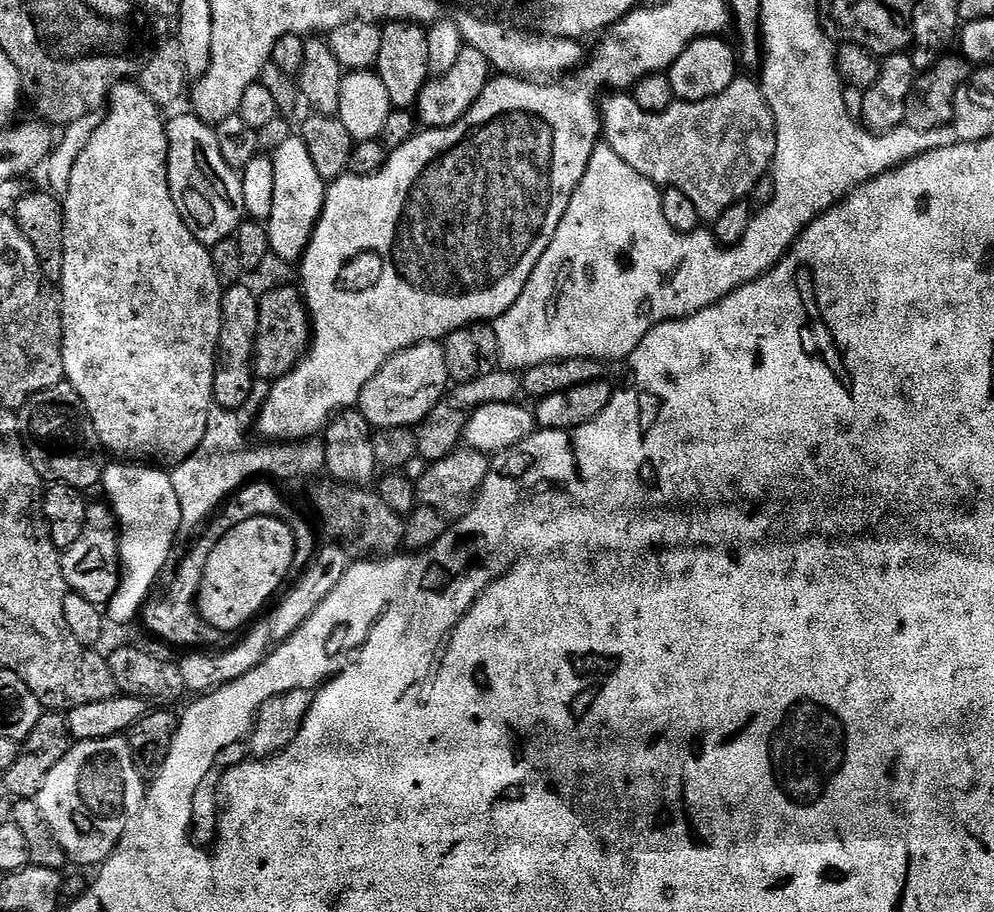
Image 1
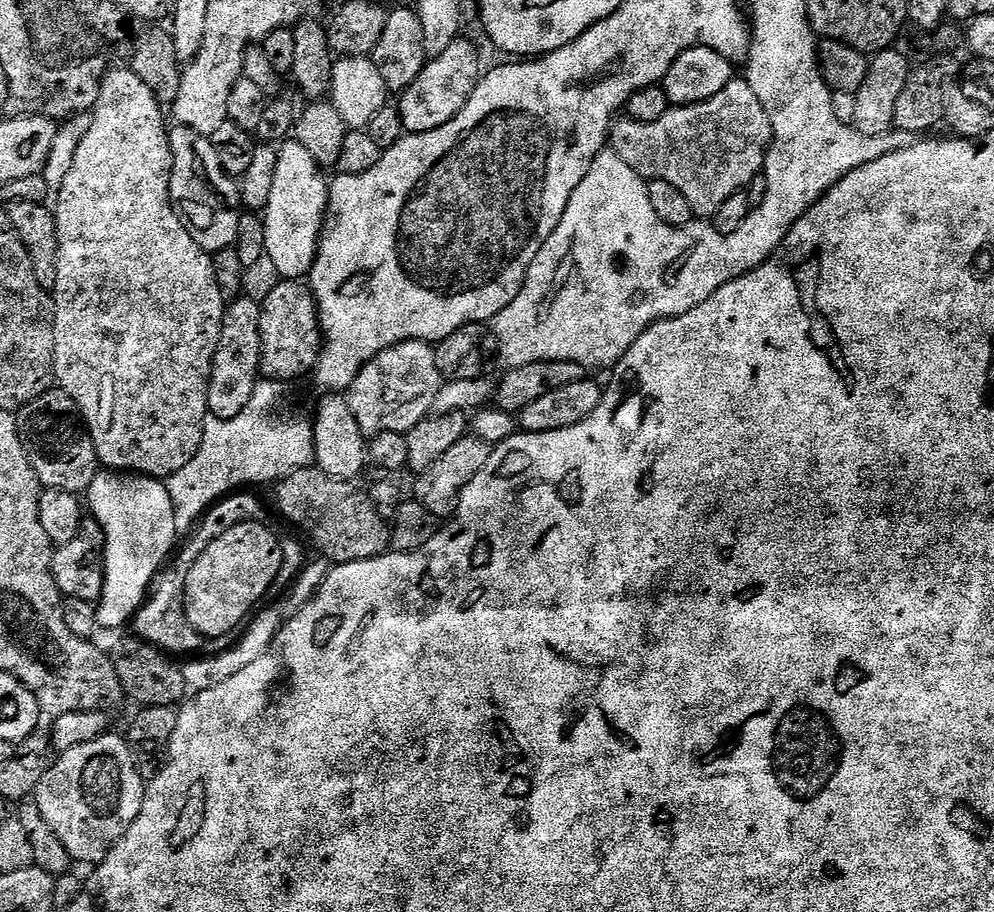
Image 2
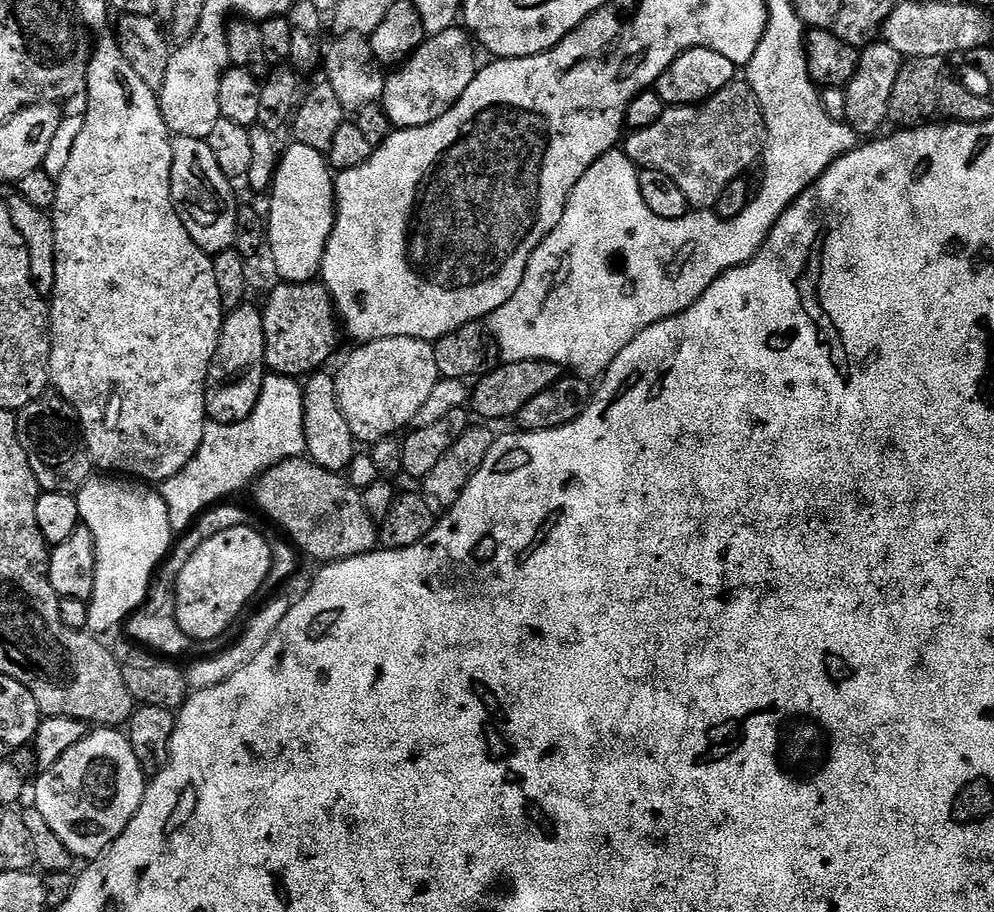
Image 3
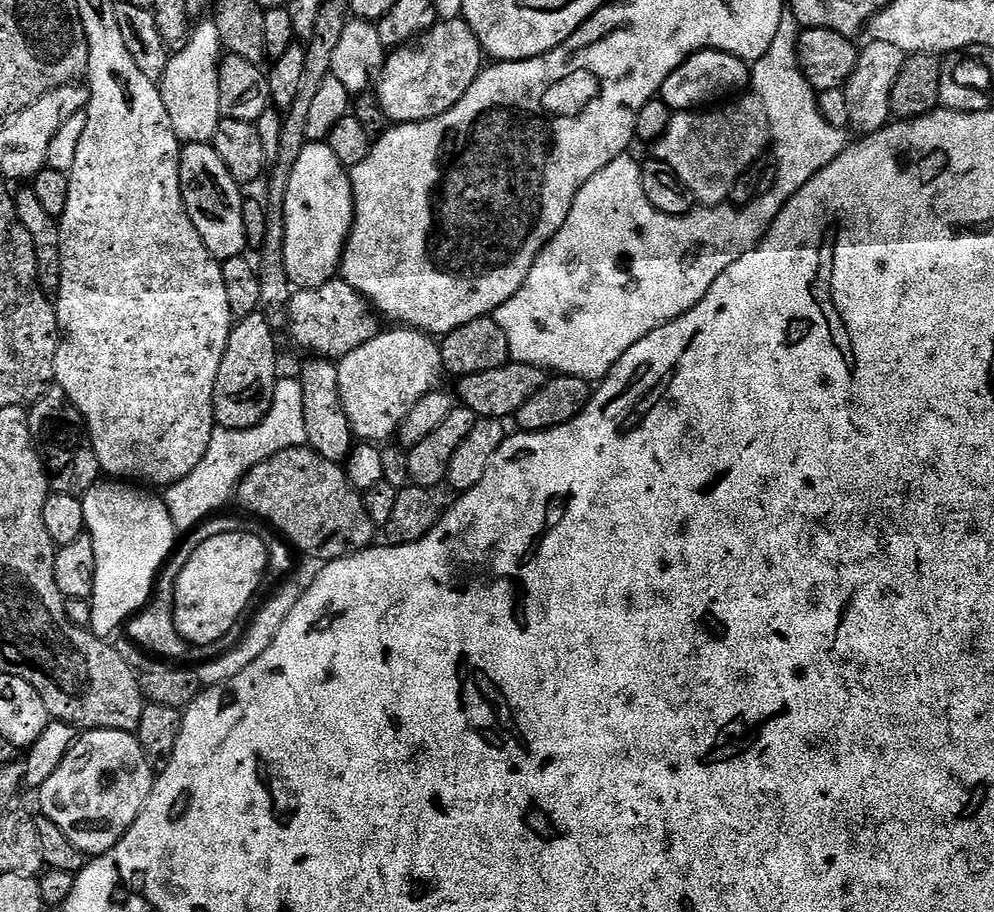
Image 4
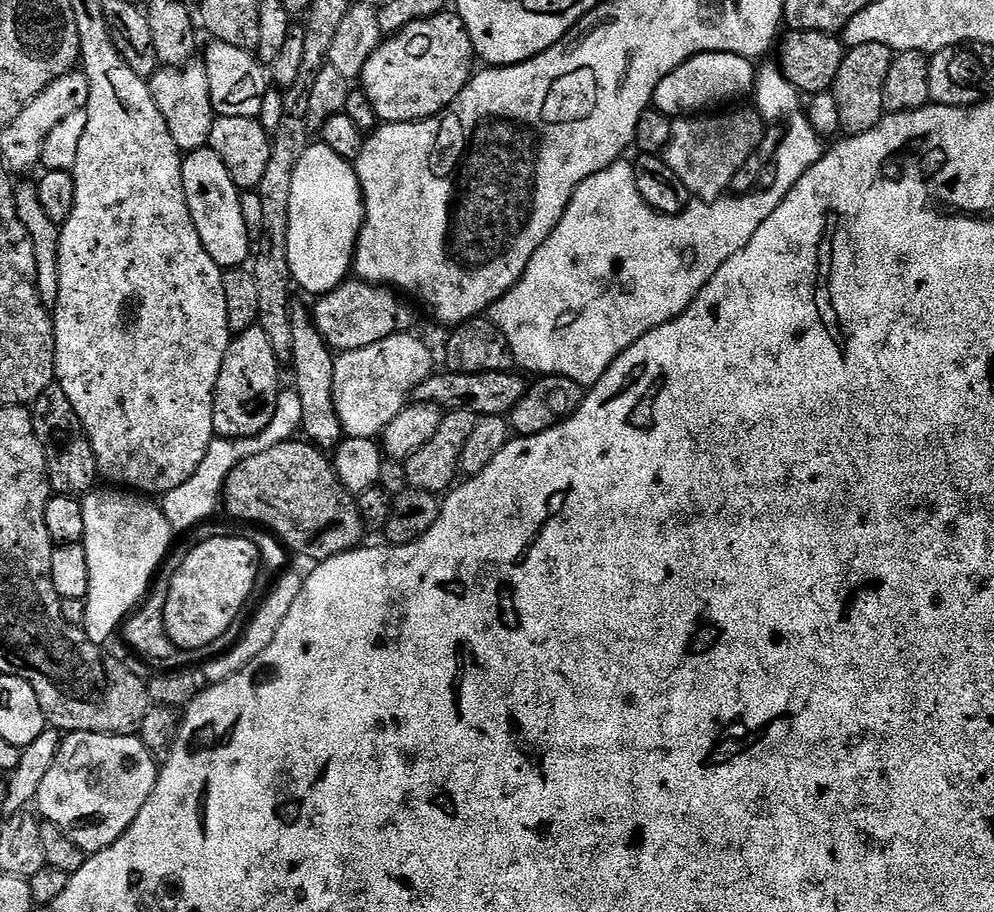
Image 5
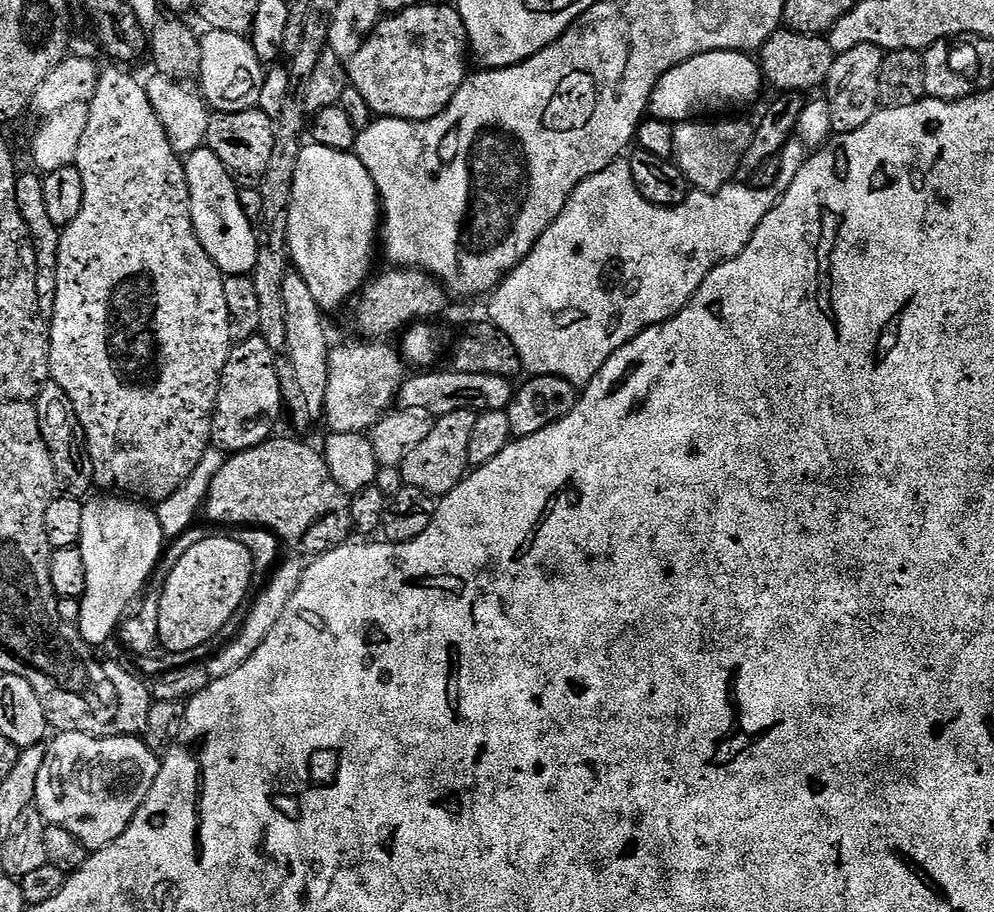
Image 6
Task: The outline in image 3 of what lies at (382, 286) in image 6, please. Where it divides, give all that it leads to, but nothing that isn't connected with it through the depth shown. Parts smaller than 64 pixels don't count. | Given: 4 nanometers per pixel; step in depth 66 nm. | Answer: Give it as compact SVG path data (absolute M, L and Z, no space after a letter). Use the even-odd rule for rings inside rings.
M320 282L307 284L277 283L277 288L262 304L266 334L265 365L277 376L307 377L323 369L324 363L336 352L342 336L333 297Z

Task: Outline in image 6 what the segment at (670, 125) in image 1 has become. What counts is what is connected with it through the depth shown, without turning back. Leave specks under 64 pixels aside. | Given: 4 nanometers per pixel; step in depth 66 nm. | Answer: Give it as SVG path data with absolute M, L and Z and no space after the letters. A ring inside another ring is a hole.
M720 118L717 124L704 124L708 122L680 122L675 125L675 140L674 140L674 159L679 168L681 168L684 172L684 177L687 178L689 185L693 189L699 190L701 192L717 192L718 190L722 190L728 184L733 183L737 179L736 171L738 170L738 166L743 164L744 159L746 158L746 150L750 150L750 142L754 138L754 134L756 133L755 127L751 123L747 124L744 120L724 120L728 118Z

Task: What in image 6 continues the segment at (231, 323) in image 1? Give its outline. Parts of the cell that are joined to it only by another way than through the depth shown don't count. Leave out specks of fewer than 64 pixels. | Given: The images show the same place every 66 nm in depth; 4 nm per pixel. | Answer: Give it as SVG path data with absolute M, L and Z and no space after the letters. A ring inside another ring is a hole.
M259 334L251 336L249 340L239 341L226 358L216 411L212 414L211 443L220 452L245 452L273 439L280 416L282 420L282 393L276 360L277 353L270 350L264 337Z

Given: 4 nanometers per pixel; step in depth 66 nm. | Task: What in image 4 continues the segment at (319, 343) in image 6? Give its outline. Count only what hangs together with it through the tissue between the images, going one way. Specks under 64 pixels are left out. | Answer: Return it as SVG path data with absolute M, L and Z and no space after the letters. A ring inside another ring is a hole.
M309 359L309 364L298 373L302 386L303 417L306 420L307 447L313 448L322 458L343 465L354 447L352 427L342 406L342 394L338 390L338 370L331 360Z

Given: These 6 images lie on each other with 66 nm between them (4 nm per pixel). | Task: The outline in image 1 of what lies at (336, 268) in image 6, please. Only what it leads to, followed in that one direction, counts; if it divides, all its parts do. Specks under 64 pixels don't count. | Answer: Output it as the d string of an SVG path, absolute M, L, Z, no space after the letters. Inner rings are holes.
M292 134L275 150L272 156L274 168L274 206L266 222L268 247L273 257L280 260L299 261L324 209L326 182L314 170L310 152L299 135Z

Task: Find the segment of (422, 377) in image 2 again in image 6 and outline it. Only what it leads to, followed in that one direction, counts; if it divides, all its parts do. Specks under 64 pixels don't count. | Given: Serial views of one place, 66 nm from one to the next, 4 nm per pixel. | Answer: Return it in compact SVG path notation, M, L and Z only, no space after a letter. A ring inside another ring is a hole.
M360 342L364 344L336 344L333 347L332 353L330 354L330 383L326 390L326 406L324 407L324 416L332 432L338 434L354 434L355 432L367 433L370 429L377 424L379 420L385 416L385 414L396 404L396 395L400 393L400 388L403 386L406 379L406 361L399 351L396 352L391 348L391 343L388 342Z

